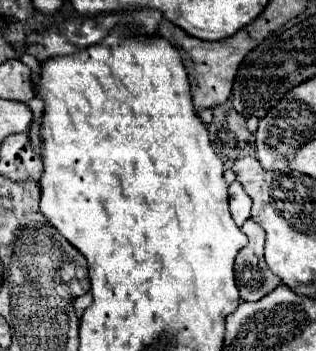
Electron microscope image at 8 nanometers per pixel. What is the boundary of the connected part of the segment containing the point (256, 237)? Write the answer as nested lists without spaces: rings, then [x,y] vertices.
[[[247,220],[241,226],[241,232],[249,238],[247,246],[235,258],[235,282],[239,294],[247,302],[257,302],[271,290],[275,290],[281,280],[269,272],[265,258],[263,258],[263,244],[265,232],[253,220]]]

